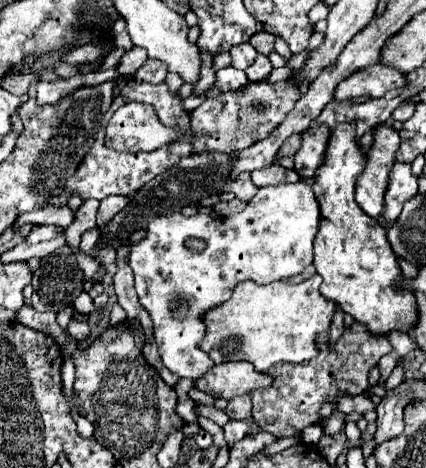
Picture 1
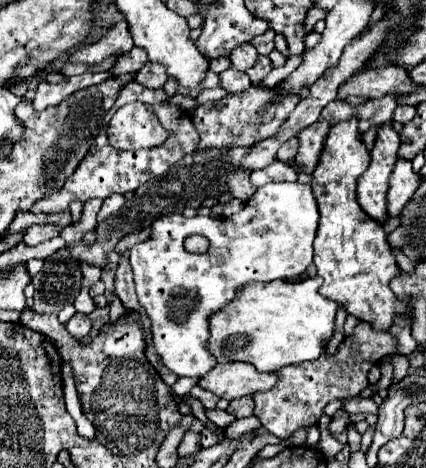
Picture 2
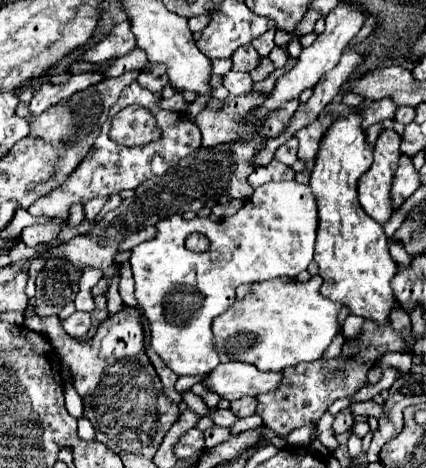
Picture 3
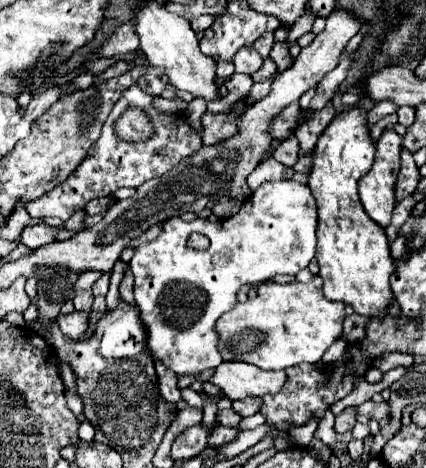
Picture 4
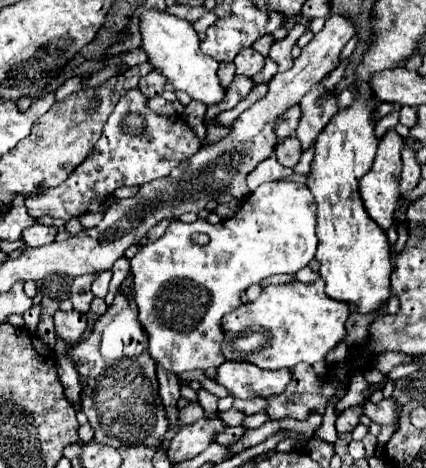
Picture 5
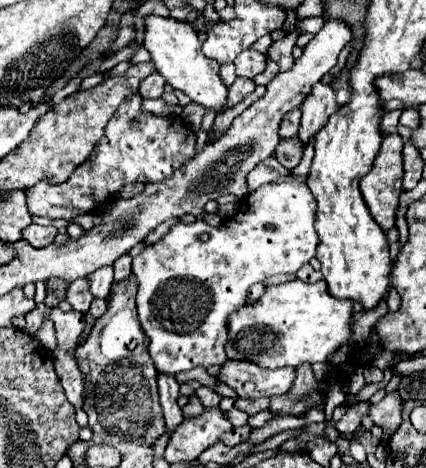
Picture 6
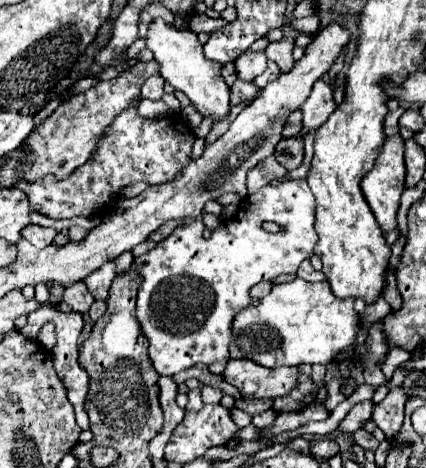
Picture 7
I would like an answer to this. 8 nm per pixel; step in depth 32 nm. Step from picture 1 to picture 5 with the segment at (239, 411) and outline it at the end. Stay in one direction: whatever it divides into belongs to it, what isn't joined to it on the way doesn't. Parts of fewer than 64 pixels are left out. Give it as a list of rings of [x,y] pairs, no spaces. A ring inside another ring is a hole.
[[[252,398],[252,400],[234,400],[234,408],[236,410],[240,410],[240,412],[244,412],[244,414],[256,414],[256,412],[260,412],[260,410],[264,410],[264,406],[266,406],[266,400],[264,398]]]

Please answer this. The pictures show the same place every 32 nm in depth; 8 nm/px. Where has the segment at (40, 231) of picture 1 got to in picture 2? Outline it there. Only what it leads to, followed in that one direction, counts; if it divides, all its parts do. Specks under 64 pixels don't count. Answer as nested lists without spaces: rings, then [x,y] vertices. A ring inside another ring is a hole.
[[[38,224],[38,226],[30,226],[24,230],[24,244],[28,246],[36,246],[40,242],[46,242],[46,240],[52,240],[60,234],[60,226],[56,224]]]

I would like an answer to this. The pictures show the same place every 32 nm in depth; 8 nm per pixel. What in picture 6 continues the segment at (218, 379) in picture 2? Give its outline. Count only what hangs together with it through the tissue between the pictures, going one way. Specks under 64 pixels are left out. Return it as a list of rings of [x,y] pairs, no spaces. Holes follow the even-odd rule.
[[[228,360],[218,376],[232,386],[240,398],[272,398],[292,388],[296,368],[260,368],[248,360]]]

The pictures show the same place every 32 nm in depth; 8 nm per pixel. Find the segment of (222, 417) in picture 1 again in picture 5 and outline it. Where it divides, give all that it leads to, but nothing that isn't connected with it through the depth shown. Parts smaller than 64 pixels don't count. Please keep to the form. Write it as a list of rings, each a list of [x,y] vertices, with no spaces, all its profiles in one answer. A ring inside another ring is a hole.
[[[230,408],[230,410],[222,412],[222,416],[224,416],[224,420],[226,420],[228,426],[242,426],[242,424],[244,424],[244,418],[246,418],[246,416],[244,416],[240,410],[236,410],[236,408]]]

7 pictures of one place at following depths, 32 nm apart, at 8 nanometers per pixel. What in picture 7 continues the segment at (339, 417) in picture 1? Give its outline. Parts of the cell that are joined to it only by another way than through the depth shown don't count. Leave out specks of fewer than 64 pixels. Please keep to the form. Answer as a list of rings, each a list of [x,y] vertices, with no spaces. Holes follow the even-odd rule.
[[[364,400],[360,404],[356,404],[346,418],[340,422],[340,430],[344,430],[346,434],[356,432],[358,428],[362,428],[368,420],[372,420],[372,412],[374,412],[374,402],[372,400]]]

